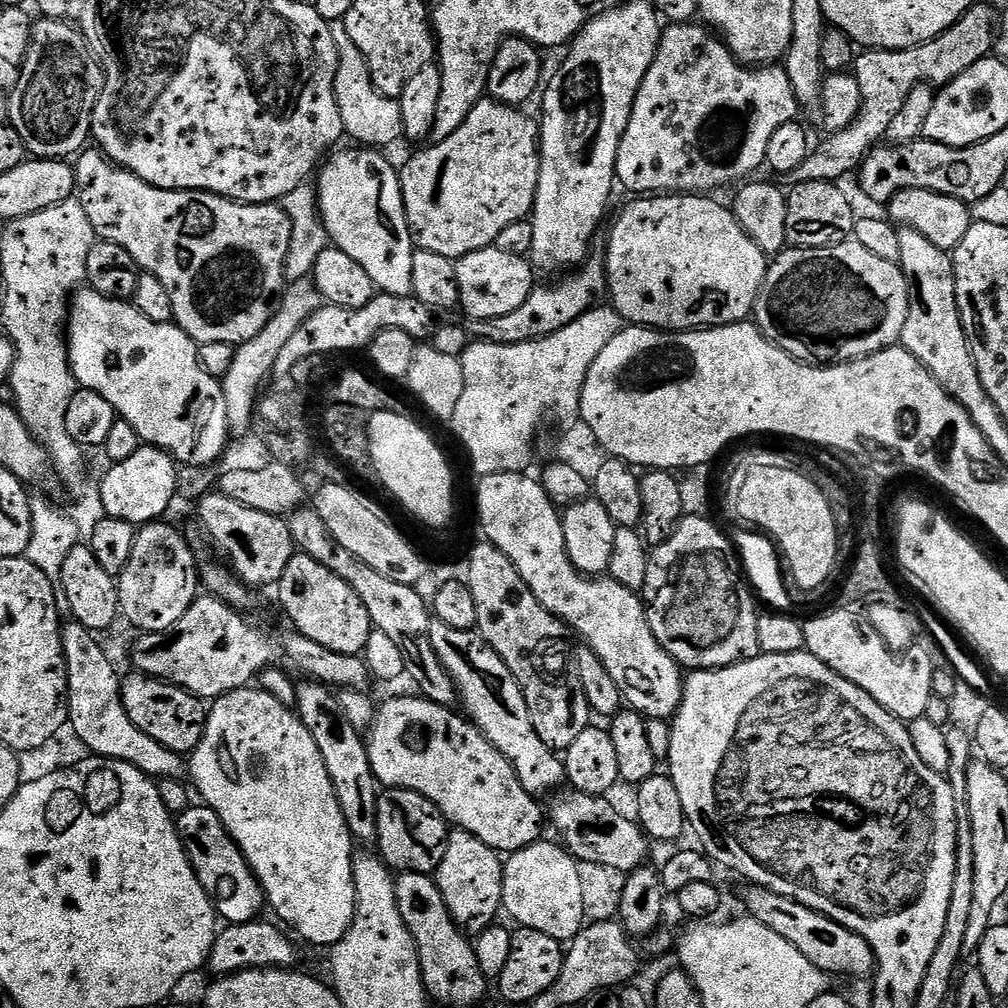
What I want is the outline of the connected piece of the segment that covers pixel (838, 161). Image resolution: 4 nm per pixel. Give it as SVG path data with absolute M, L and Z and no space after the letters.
M973 3L967 8L938 38L913 48L895 48L886 50L864 50L854 61L854 75L858 82L858 90L862 94L862 106L858 118L846 130L833 132L828 141L820 149L809 151L808 157L796 170L787 173L789 185L795 186L806 182L840 182L843 176L857 171L861 160L887 137L890 121L902 110L902 102L906 102L910 90L921 82L933 86L949 84L958 74L970 70L974 62L987 60L994 52L994 37L998 27L997 13L992 13L988 4Z

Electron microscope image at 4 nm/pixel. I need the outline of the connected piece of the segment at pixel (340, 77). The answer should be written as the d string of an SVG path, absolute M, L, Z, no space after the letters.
M342 22L332 24L332 33L340 59L338 74L334 78L334 94L338 102L338 114L342 114L345 133L349 137L352 135L357 145L373 150L384 150L387 144L392 144L396 139L404 136L399 99L383 96L376 89L370 78L370 70L366 66L366 58L362 58L362 50L354 46Z

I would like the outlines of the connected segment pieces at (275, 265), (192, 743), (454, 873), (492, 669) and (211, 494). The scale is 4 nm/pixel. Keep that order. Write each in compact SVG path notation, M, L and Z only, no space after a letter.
M99 150L88 151L81 151L74 160L76 170L75 195L82 202L82 210L86 210L86 218L90 218L90 226L94 226L96 235L101 241L122 246L122 250L126 250L126 254L130 254L130 258L134 258L134 262L141 270L154 274L154 278L158 278L158 282L162 282L162 286L166 286L166 291L170 294L170 302L174 305L174 314L172 315L174 323L200 346L205 346L204 344L239 346L245 344L250 338L254 338L254 334L261 332L276 312L276 307L280 304L280 297L284 295L286 287L284 267L287 262L287 252L290 250L292 222L284 213L281 205L276 202L240 204L237 200L227 200L224 196L215 196L213 192L162 190L142 182L142 178L127 172L125 168L117 168L103 152Z
M135 670L129 673L129 676L125 675L121 679L120 697L126 714L130 714L130 722L134 722L138 730L150 734L150 738L162 742L162 746L181 754L192 753L198 746L198 742L202 742L202 734L206 730L208 721L209 705L193 692L187 692L185 688L180 688L176 684L168 684L164 680L157 680L155 676L145 676L144 673Z
M459 830L449 831L446 854L435 870L434 879L450 914L468 934L478 934L492 927L501 915L504 903L504 860L486 842L474 834Z
M435 618L430 622L430 646L434 646L434 654L442 662L442 666L456 683L459 703L464 703L463 711L467 719L480 729L480 733L495 746L507 760L512 763L512 769L518 774L518 782L532 796L543 797L543 792L552 792L555 788L563 789L566 784L564 761L542 738L538 738L538 730L534 730L534 722L530 722L530 710L526 710L526 698L506 662L498 658L498 654L480 637L476 630L454 630L454 626L446 626L446 622Z
M209 490L200 497L195 508L205 534L225 556L223 559L242 583L252 590L264 588L267 584L279 585L282 574L294 555L292 531L285 517L262 514L262 510L250 510L250 506L242 506L234 502L234 498L226 498L226 494L218 490Z

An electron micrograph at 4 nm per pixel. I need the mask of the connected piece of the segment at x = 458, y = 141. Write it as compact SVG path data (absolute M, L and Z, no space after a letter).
M485 98L470 110L466 122L462 122L450 138L437 144L429 143L427 147L399 169L404 209L416 248L442 254L442 258L455 262L471 252L493 247L498 234L502 234L510 222L518 222L531 213L540 173L540 129L537 121L531 120L524 110Z

